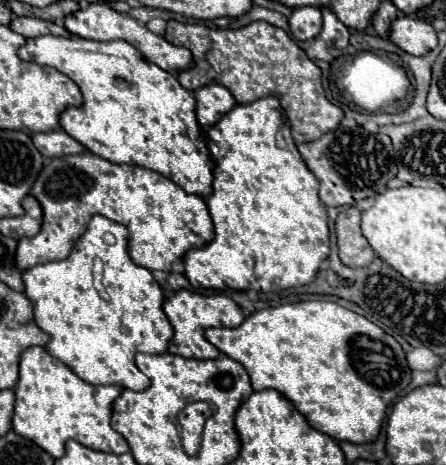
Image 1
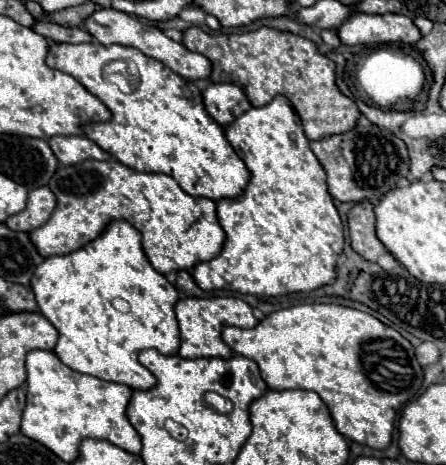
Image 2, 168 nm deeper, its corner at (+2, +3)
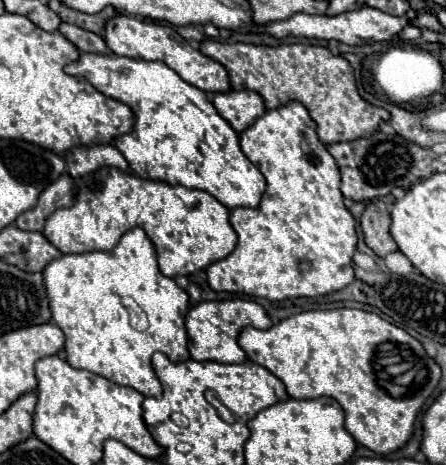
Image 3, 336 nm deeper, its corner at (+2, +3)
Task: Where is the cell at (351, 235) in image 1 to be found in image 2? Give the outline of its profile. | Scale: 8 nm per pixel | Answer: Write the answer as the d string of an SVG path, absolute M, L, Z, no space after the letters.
M369 200L355 204L347 214L347 224L349 224L351 248L361 258L365 258L369 262L377 262L377 258L383 254L385 246L375 236L373 204Z

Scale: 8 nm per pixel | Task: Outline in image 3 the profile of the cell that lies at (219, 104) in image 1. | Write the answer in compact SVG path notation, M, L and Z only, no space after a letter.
M231 90L215 94L213 104L235 132L243 132L245 128L249 128L267 110L263 98L253 90Z

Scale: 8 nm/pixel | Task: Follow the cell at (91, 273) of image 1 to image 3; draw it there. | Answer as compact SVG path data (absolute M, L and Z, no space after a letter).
M133 228L121 236L117 246L109 252L85 252L63 254L53 260L45 270L45 286L51 302L53 322L65 334L65 354L73 368L89 370L107 378L113 384L129 386L143 396L161 396L161 382L151 366L151 356L163 352L171 362L189 360L189 336L185 328L185 314L189 310L189 294L175 284L173 278L161 274L157 264L157 252L143 228Z

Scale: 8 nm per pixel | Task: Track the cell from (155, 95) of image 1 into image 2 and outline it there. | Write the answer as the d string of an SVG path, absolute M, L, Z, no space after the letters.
M91 40L85 44L53 42L47 52L47 64L51 68L71 74L75 80L79 80L93 96L97 96L107 106L107 110L111 112L111 120L83 124L81 128L89 140L93 140L105 152L115 156L121 164L127 164L129 168L139 170L139 172L167 174L175 178L187 194L211 198L215 202L221 198L235 198L243 192L249 180L249 172L243 160L239 160L239 156L227 142L223 128L205 112L199 88L193 82L169 70L163 62L145 56L137 48L129 48L121 44L103 46L97 40Z

